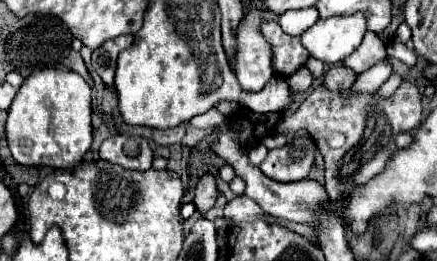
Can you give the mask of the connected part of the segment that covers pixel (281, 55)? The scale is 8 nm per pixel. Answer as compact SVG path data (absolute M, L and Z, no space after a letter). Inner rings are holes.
M275 20L265 22L261 26L261 32L269 40L269 44L273 46L273 54L275 54L273 68L277 74L291 76L297 68L301 68L307 62L309 52L305 52L299 38L285 34L283 28Z

